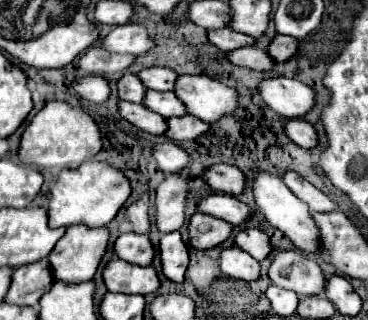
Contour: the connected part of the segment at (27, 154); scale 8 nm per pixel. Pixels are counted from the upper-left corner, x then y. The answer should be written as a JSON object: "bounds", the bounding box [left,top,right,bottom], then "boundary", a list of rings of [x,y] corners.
{"bounds":[19,102,101,168],"boundary":[[[47,102],[25,128],[19,144],[19,162],[37,168],[75,168],[101,150],[101,134],[91,116],[65,102]]]}

